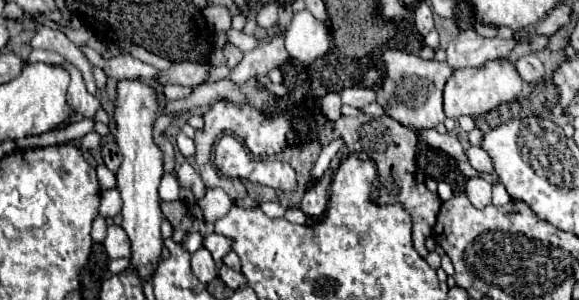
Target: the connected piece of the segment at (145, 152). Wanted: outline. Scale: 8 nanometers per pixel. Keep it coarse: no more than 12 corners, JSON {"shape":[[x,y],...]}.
{"shape":[[120,81],[116,173],[130,263],[144,281],[164,247],[158,185],[152,141],[158,93]]}

